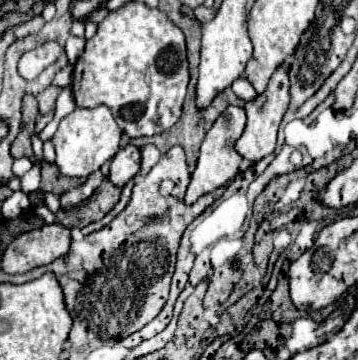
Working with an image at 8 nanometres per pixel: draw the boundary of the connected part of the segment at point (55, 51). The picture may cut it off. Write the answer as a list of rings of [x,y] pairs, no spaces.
[[[48,41],[22,55],[18,62],[19,74],[24,79],[34,79],[44,70],[44,67],[54,63],[60,55],[62,55],[62,47],[56,41]]]

